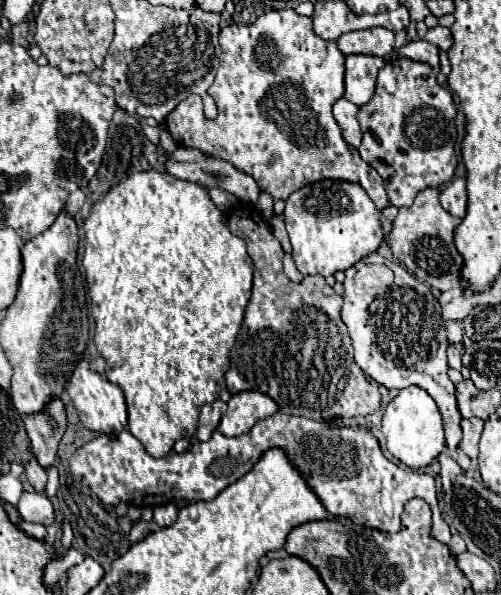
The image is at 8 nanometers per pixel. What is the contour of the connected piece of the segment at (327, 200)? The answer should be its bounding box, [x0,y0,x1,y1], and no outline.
[283,180,383,278]

